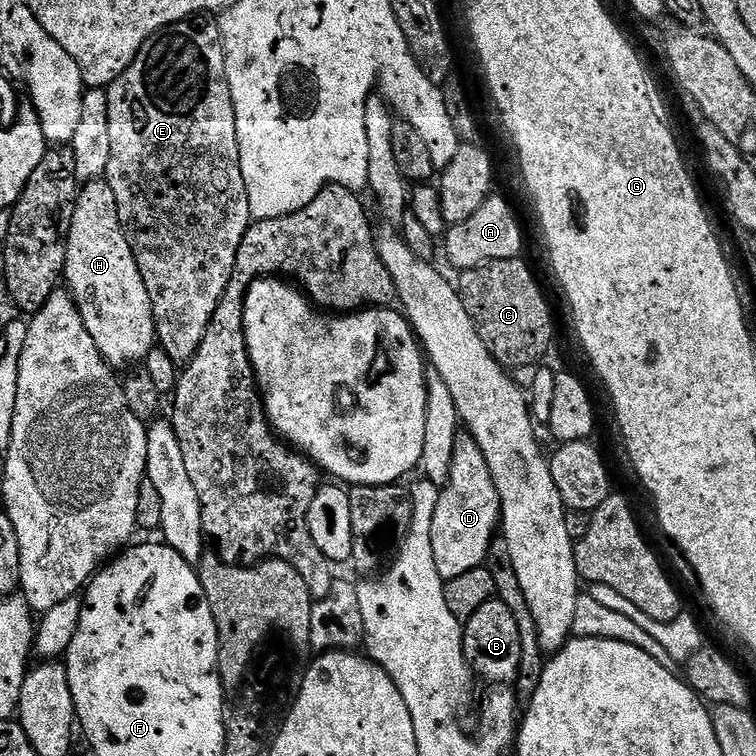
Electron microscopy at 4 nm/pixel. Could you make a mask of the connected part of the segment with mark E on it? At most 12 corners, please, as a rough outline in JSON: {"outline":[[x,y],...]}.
{"outline":[[219,23],[106,91],[159,347],[184,366],[253,223]]}

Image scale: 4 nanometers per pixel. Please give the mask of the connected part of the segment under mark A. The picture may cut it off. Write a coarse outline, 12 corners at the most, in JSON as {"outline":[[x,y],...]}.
{"outline":[[499,194],[447,229],[456,270],[514,260],[524,232]]}

